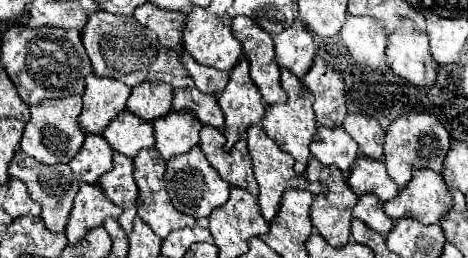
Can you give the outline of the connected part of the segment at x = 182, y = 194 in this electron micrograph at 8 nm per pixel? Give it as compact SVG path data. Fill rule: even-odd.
M194 147L188 153L170 159L168 165L166 165L164 181L166 181L166 191L168 191L170 199L172 199L172 205L178 211L182 211L182 213L186 213L186 215L190 215L194 219L208 217L216 207L224 205L228 201L228 195L230 195L230 183L226 183L216 173L216 169L208 163L208 159L200 151L200 147Z

